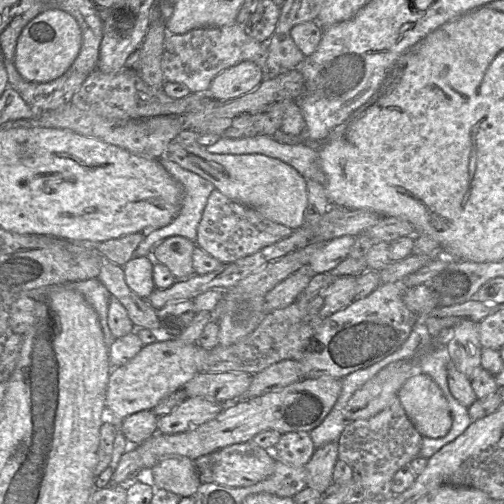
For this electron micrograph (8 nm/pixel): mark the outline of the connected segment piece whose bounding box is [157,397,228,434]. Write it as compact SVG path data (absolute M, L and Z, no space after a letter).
M202 397L187 398L171 413L158 417L157 431L163 434L186 432L215 418L226 405Z

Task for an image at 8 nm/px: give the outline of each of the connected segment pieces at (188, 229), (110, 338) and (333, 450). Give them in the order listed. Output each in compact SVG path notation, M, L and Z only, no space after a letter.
M166 156L158 159L165 170L183 187L182 207L178 216L167 226L159 229L150 230L145 234L145 238L141 241L135 251L135 256L151 256L155 246L164 239L171 236L182 236L197 245L197 229L202 219L203 211L206 207L210 194L216 189L208 180L202 178L198 174L182 168Z
M98 278L75 281L66 283L65 285L81 293L86 301L95 309L104 334L105 344L110 349L115 341L115 337L108 326L108 310L111 298L109 290L98 280Z
M330 442L317 448L304 466L307 486L323 493L333 482L332 474L338 460L338 442Z

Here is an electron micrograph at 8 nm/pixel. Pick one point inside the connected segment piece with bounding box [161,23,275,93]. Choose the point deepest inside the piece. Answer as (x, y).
(194, 58)

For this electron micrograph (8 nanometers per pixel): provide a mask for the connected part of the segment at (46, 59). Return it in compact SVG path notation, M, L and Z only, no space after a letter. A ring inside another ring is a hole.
M48 10L32 19L22 30L16 45L14 66L32 83L48 83L61 77L76 60L82 32L76 19L62 10Z

